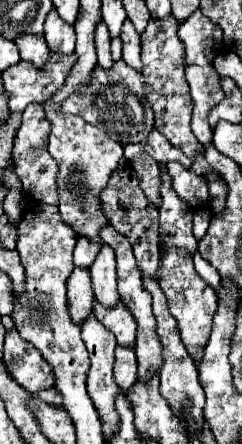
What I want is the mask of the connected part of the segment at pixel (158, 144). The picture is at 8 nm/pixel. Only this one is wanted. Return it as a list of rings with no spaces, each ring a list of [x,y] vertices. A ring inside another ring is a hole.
[[[153,129],[147,137],[147,141],[139,143],[139,145],[129,145],[129,149],[125,149],[125,159],[129,161],[133,155],[137,153],[149,153],[157,163],[169,163],[169,161],[179,161],[185,169],[191,169],[191,163],[195,161],[197,155],[183,155],[181,149],[175,149],[157,129]]]

